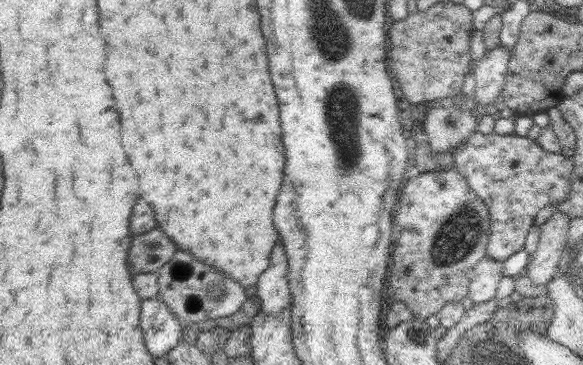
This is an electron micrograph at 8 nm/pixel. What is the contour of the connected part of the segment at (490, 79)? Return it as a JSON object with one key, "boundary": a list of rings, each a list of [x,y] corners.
{"boundary":[[[500,44],[492,52],[486,52],[478,62],[472,64],[472,72],[476,78],[474,98],[480,112],[492,106],[494,98],[500,96],[500,90],[504,86],[504,76],[508,70],[508,60],[512,56],[510,52],[512,50]]]}

